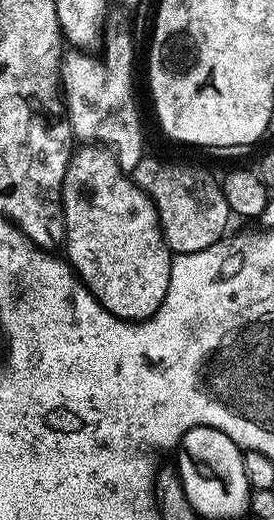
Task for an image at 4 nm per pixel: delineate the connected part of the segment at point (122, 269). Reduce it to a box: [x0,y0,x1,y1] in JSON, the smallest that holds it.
[60,147,174,319]

